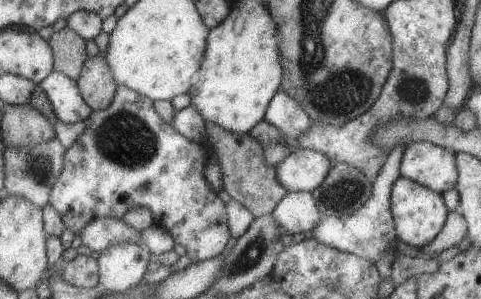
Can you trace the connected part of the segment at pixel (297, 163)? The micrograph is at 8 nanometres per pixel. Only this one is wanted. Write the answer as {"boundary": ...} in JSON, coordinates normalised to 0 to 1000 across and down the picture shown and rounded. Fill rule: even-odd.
{"boundary":[[[624,495],[607,505],[580,548],[572,582],[582,619],[603,642],[647,642],[674,605],[688,538],[672,512]]]}

